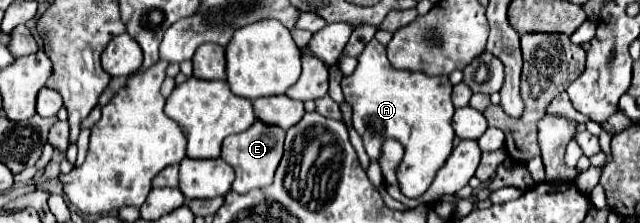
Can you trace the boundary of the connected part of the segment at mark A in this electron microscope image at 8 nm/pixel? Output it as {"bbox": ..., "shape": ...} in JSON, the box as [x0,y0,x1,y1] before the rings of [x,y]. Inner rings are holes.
{"bbox":[341,38,455,198],"shape":[[[375,38],[357,60],[359,64],[353,74],[341,80],[345,102],[353,110],[353,128],[365,140],[369,158],[377,162],[385,138],[395,138],[403,144],[405,156],[397,169],[399,190],[407,198],[419,198],[427,192],[453,148],[455,132],[451,118],[455,108],[451,104],[451,82],[447,76],[427,76],[423,72],[393,68],[387,60],[385,46]]]}

